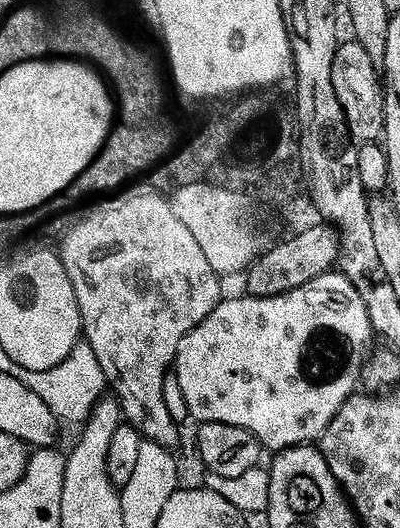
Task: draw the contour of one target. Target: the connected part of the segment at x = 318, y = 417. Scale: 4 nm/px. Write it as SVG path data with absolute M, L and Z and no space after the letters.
M330 269L321 273L307 283L303 283L299 288L289 289L283 295L253 296L246 293L237 297L236 300L220 298L219 304L203 318L202 326L204 328L219 327L219 331L196 329L186 336L181 345L177 345L173 372L177 377L177 385L181 385L181 393L185 393L185 401L189 405L195 406L196 403L197 406L203 407L205 413L203 415L209 417L213 422L227 422L229 425L241 426L241 428L248 430L261 447L271 453L280 452L287 447L299 444L310 444L312 441L318 440L329 425L329 421L333 421L333 417L341 409L341 405L350 395L356 394L361 383L362 365L369 354L369 348L372 346L371 337L374 338L375 335L371 325L371 317L365 307L365 301L361 299L361 293L357 293L353 283L338 269Z

